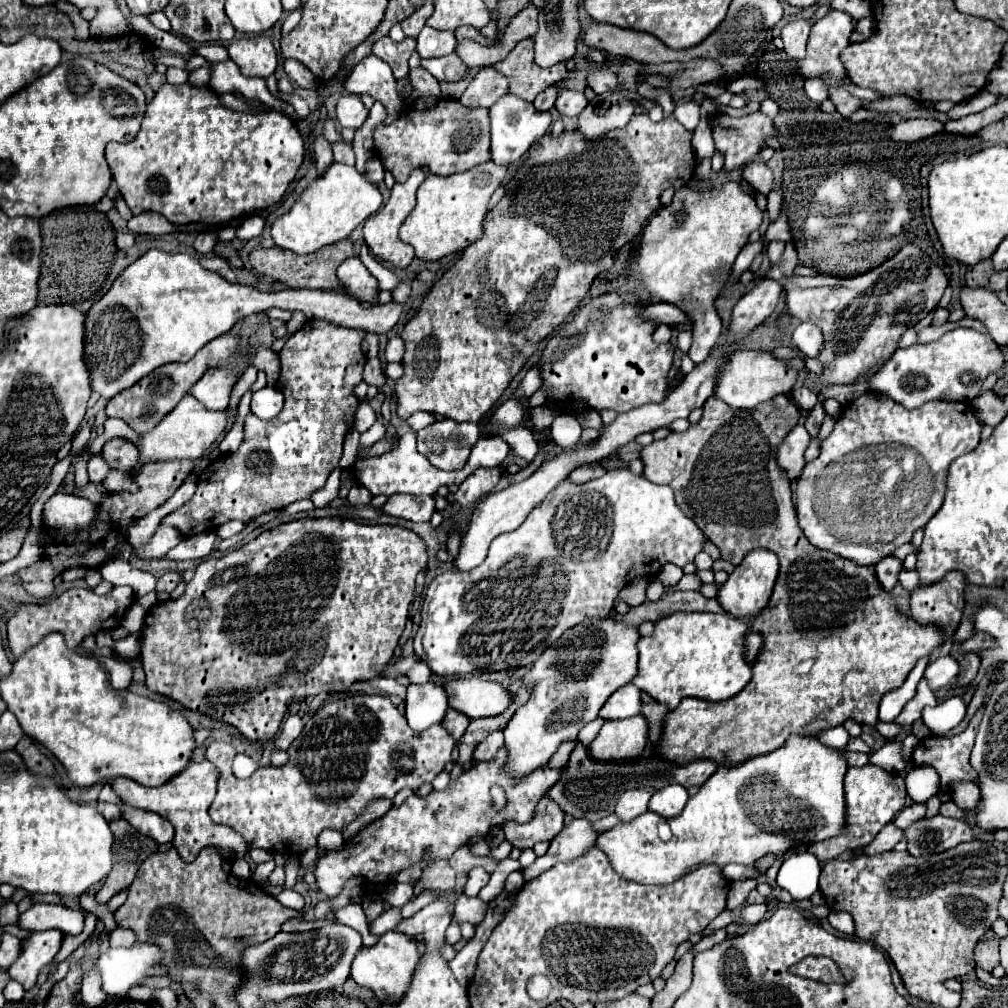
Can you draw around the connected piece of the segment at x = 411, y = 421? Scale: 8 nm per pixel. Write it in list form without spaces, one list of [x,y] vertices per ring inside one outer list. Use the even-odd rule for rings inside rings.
[[[415,412],[413,416],[407,418],[407,424],[409,424],[415,432],[421,430],[421,428],[425,428],[425,426],[429,426],[431,422],[435,422],[435,416],[429,414],[429,412]]]

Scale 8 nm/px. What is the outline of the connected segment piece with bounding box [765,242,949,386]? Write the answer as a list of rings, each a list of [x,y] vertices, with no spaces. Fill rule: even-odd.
[[[787,242],[781,260],[771,264],[765,276],[781,282],[787,294],[787,306],[795,318],[813,322],[821,328],[825,348],[817,360],[825,364],[825,372],[819,380],[827,386],[853,384],[863,370],[875,366],[883,358],[891,358],[905,326],[915,326],[935,310],[949,284],[943,270],[915,244],[907,244],[883,266],[855,278],[801,278],[793,274],[797,265],[795,246],[793,242]]]

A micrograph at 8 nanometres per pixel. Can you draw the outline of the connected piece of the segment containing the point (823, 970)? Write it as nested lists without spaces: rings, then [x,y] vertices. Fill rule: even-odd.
[[[807,956],[799,964],[793,966],[793,972],[801,978],[819,980],[819,982],[847,982],[845,974],[839,970],[831,958],[819,958],[819,956]]]

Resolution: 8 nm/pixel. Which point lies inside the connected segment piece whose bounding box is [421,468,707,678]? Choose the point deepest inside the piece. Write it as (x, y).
(588, 540)

